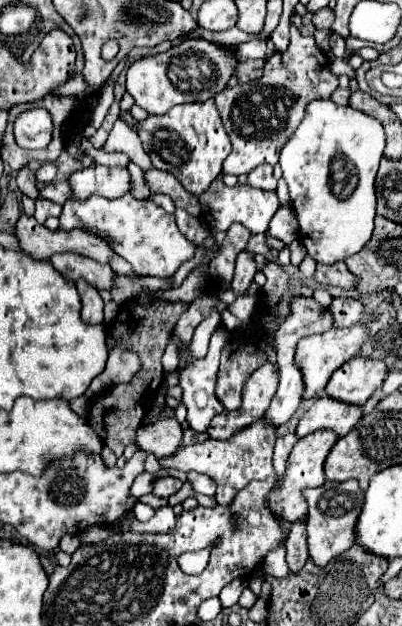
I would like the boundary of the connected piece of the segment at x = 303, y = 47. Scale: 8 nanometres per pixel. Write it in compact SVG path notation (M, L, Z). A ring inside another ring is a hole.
M296 26L290 28L290 46L286 52L276 52L272 58L266 60L264 66L264 76L260 80L254 80L252 84L238 84L234 88L226 88L222 90L214 100L216 100L216 108L222 116L224 128L232 140L232 152L230 156L224 160L224 174L248 174L252 168L256 168L258 164L276 164L282 146L290 140L292 132L298 128L302 116L304 116L304 108L316 100L316 98L330 98L332 92L338 88L338 76L330 72L330 60L326 58L326 54L316 46L314 38L304 38Z

